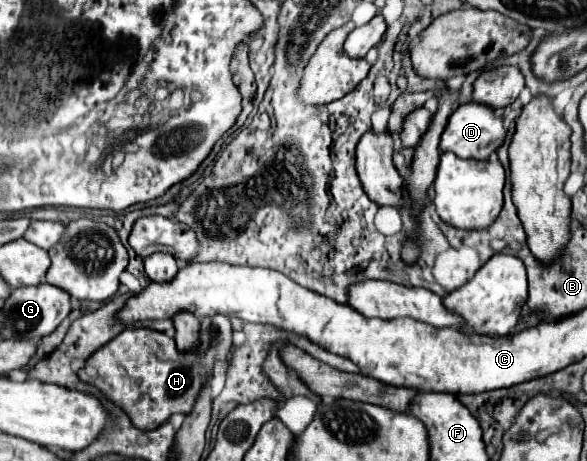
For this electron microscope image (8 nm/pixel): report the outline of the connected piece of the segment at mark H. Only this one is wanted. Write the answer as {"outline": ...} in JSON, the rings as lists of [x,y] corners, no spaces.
{"outline":[[[224,315],[202,319],[200,347],[190,353],[178,353],[172,337],[144,329],[128,327],[122,335],[114,337],[106,347],[100,347],[86,365],[78,371],[78,377],[100,389],[114,405],[126,411],[132,425],[142,431],[152,431],[166,423],[174,413],[190,413],[198,391],[218,359],[228,359],[232,353],[232,327]]]}

